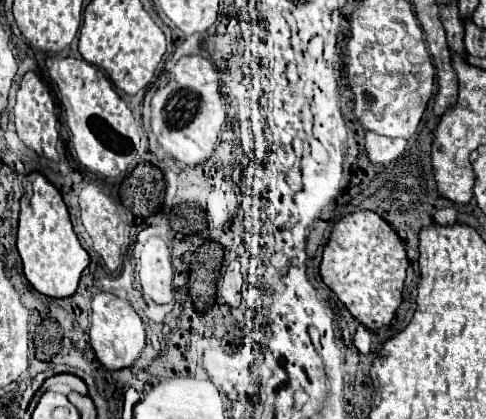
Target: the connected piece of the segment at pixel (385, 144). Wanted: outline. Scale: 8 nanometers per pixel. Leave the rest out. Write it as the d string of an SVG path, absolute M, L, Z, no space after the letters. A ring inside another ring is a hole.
M366 131L366 155L374 165L388 165L402 155L406 139L390 139L378 133Z

